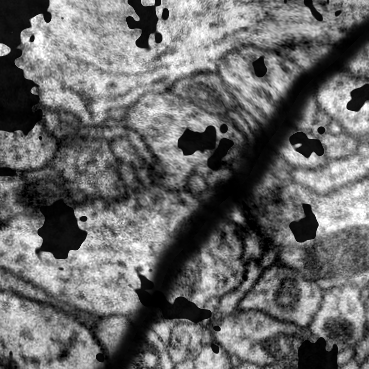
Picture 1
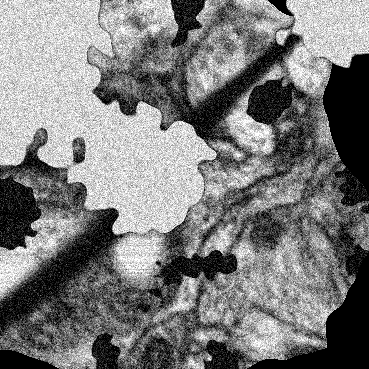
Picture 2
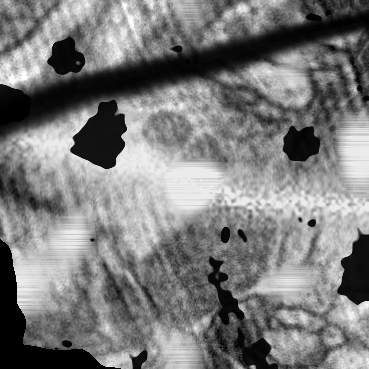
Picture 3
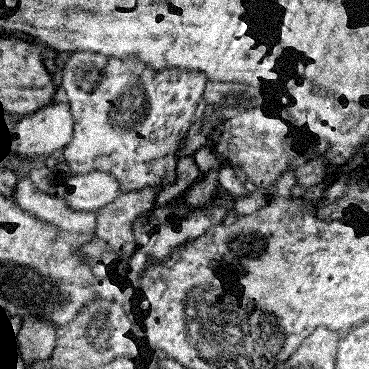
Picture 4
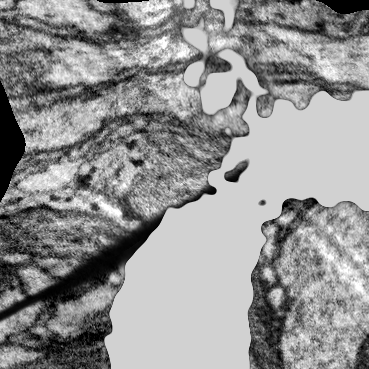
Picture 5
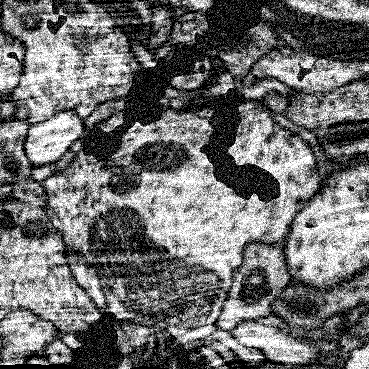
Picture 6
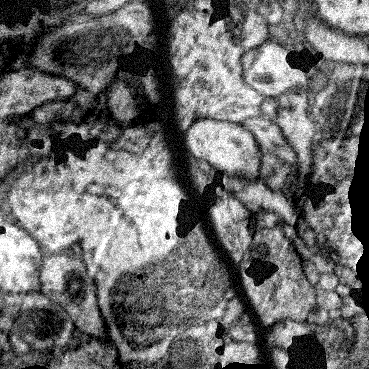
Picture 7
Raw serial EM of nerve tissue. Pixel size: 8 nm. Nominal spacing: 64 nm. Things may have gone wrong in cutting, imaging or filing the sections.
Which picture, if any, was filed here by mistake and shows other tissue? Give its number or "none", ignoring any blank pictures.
5

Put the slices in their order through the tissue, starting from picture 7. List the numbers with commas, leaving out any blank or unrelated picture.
7, 6, 3, 2, 4, 1

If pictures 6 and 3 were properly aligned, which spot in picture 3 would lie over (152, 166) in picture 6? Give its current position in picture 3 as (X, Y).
(177, 136)

